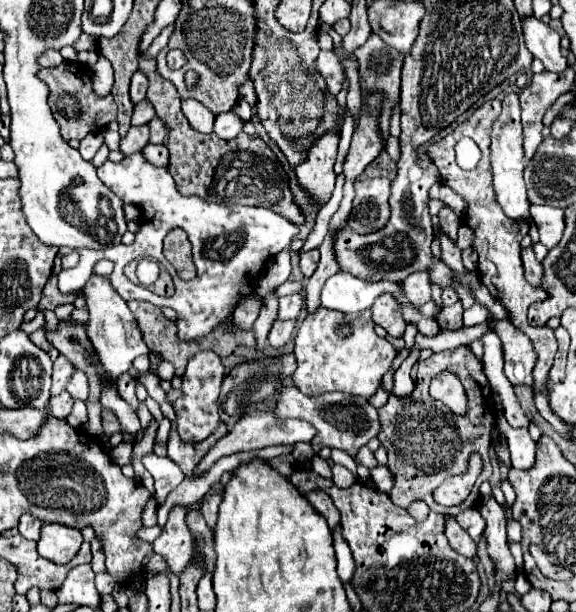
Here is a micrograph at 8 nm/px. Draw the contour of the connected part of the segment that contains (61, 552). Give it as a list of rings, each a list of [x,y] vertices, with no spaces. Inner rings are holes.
[[[44,524],[42,536],[38,540],[38,554],[58,564],[66,564],[76,556],[80,544],[82,534],[78,528],[70,528],[64,524]]]

